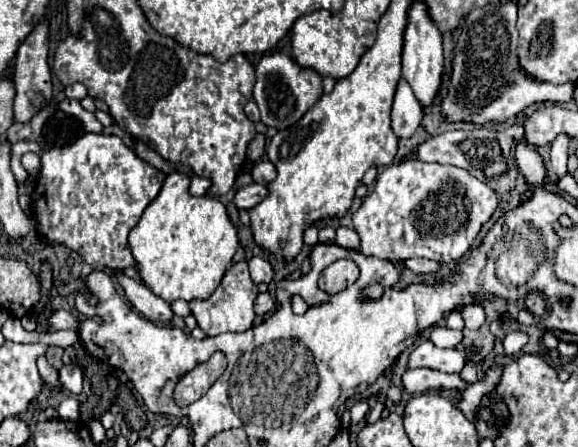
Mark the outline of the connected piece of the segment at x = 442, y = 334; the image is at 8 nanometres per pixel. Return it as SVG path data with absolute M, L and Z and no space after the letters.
M433 327L431 337L429 337L437 347L457 347L463 339L461 331L453 331L447 327Z

